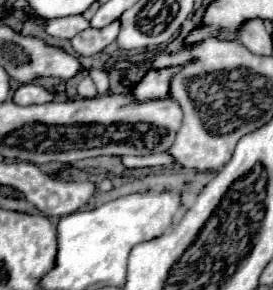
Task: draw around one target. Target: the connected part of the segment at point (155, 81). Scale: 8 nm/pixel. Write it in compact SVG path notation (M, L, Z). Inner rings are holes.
M167 66L167 68L147 68L137 82L121 78L121 86L129 88L129 94L135 102L145 100L167 100L171 98L169 86L171 78L181 70L181 66Z

